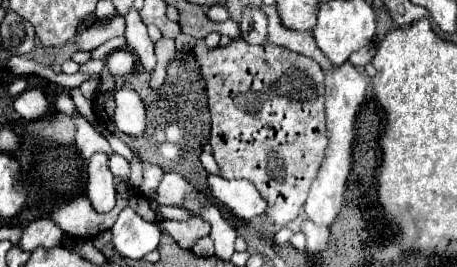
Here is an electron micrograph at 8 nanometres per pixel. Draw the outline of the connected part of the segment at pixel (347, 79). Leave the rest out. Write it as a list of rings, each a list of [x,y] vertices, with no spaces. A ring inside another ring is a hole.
[[[345,62],[341,66],[333,66],[325,70],[323,86],[325,86],[325,120],[327,120],[327,130],[331,140],[329,140],[325,162],[321,164],[321,172],[315,178],[303,208],[309,220],[313,220],[319,226],[329,226],[327,222],[333,222],[337,218],[337,204],[343,202],[347,176],[351,172],[351,142],[355,134],[353,124],[359,112],[359,106],[367,96],[367,76],[359,72],[351,62]],[[323,196],[325,196],[325,204],[323,204]]]

